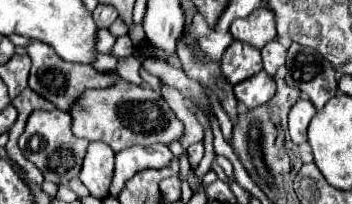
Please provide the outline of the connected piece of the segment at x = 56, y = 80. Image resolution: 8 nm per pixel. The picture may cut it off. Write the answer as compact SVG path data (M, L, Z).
M29 41L29 45L25 45L25 51L33 61L31 75L29 75L29 89L33 89L41 97L49 99L51 103L55 103L55 107L61 111L67 111L69 103L73 103L73 99L77 99L79 93L83 93L85 89L101 89L101 87L109 87L117 81L115 73L103 75L103 73L97 73L91 65L77 65L77 63L61 61L57 57L57 53L53 53L53 49L49 49L49 45L45 45L41 41Z

